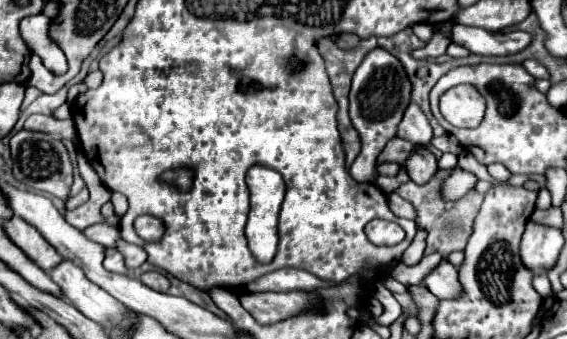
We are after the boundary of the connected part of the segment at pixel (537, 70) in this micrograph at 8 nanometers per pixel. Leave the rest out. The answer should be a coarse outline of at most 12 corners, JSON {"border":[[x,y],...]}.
{"border":[[525,61],[527,69],[533,77],[549,79],[547,71],[537,61]]}

